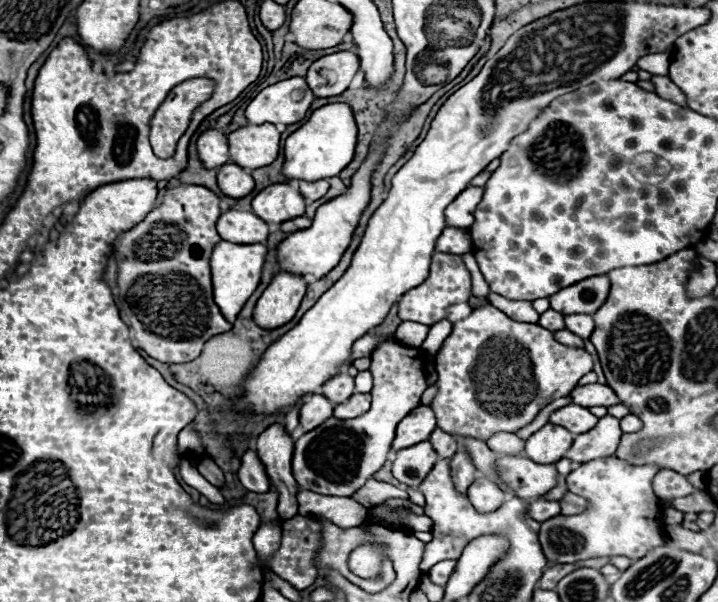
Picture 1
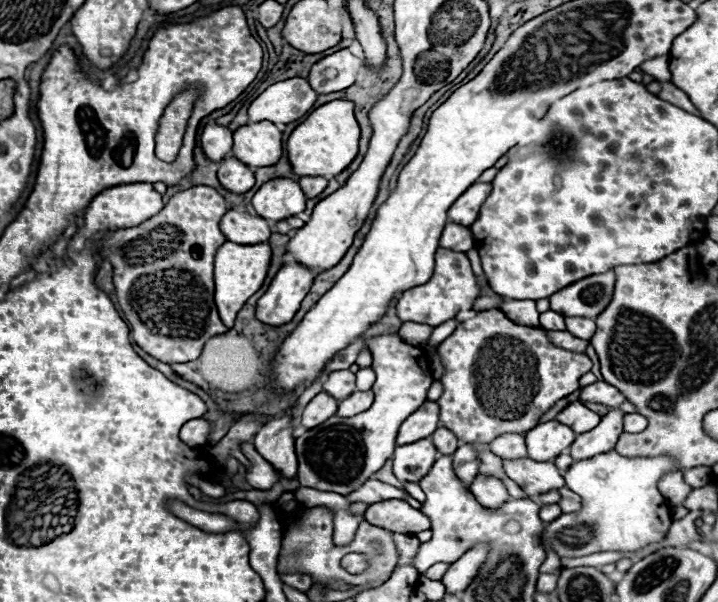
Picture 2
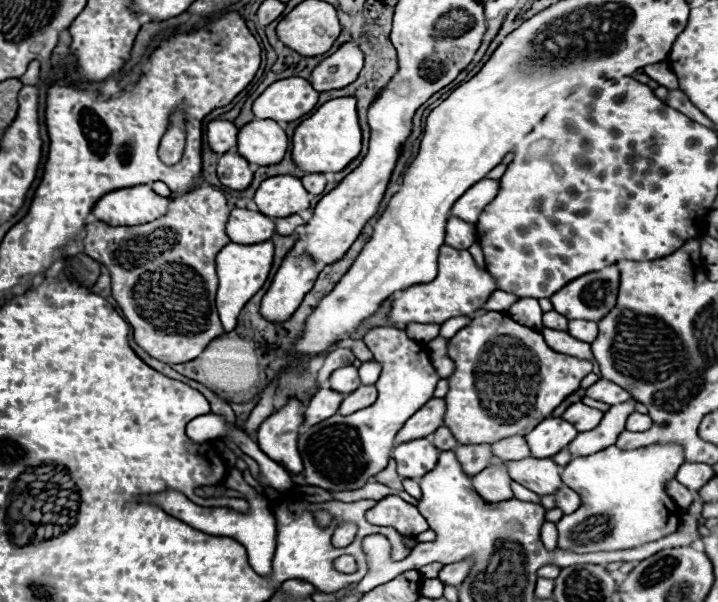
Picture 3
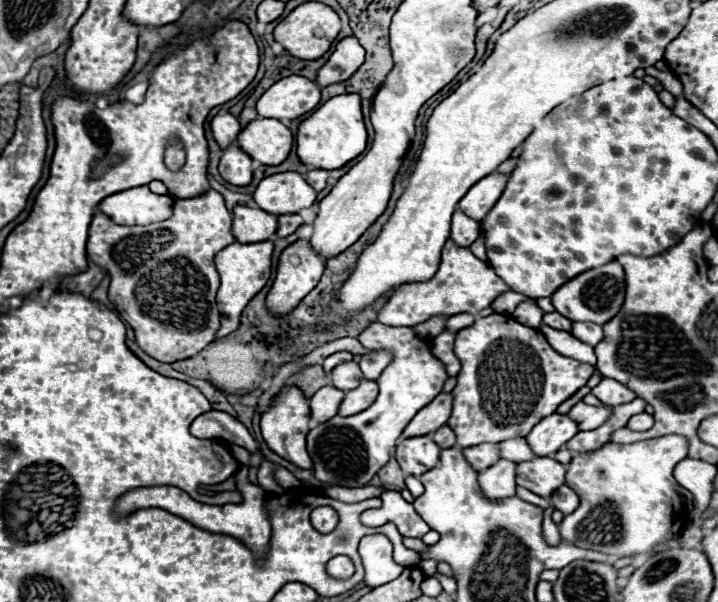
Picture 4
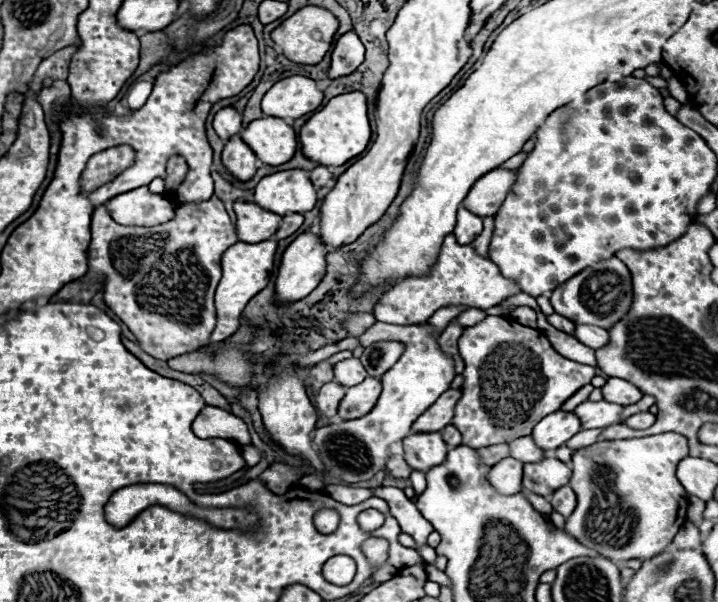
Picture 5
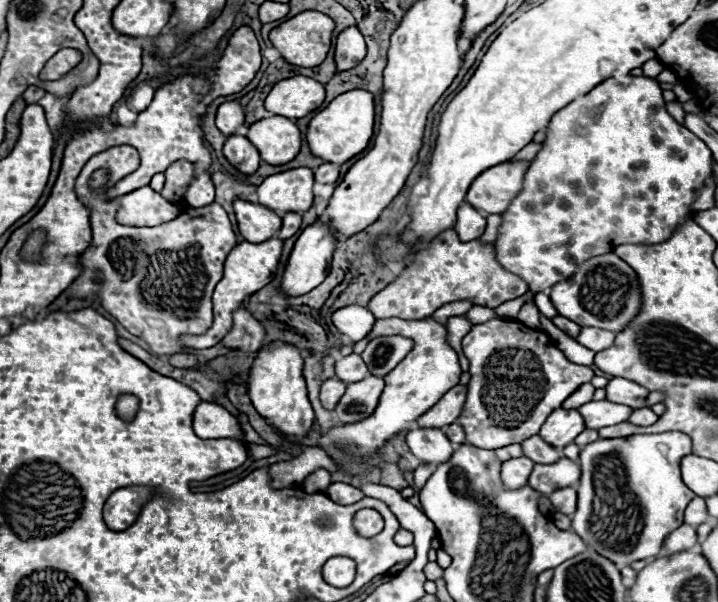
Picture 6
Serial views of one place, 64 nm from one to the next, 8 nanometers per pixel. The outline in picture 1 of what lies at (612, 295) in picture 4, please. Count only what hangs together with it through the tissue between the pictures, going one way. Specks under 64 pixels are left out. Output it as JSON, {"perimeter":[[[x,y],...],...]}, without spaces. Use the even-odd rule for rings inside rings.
{"perimeter":[[[592,276],[550,296],[550,308],[560,314],[594,314],[610,292],[606,276]]]}

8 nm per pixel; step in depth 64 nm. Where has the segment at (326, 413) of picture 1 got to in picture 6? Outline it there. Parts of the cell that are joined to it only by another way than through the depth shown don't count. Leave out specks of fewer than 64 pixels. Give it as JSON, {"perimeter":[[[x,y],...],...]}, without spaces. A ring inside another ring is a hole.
{"perimeter":[[[328,378],[324,380],[322,388],[320,388],[320,400],[324,404],[326,410],[334,410],[334,406],[338,404],[338,398],[342,396],[342,392],[346,390],[346,384],[338,378]]]}

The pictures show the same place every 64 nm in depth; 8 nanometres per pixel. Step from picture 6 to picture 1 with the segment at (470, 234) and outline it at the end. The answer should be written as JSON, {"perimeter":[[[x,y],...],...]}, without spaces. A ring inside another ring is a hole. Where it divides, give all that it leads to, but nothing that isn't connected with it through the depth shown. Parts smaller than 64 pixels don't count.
{"perimeter":[[[446,226],[436,242],[436,252],[448,254],[466,254],[472,250],[472,238],[466,228],[452,228]]]}

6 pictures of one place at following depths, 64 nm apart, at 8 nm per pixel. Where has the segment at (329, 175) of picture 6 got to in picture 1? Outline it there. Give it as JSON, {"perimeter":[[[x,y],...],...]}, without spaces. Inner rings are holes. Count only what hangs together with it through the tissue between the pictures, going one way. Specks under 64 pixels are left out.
{"perimeter":[[[300,180],[298,182],[298,190],[302,192],[302,196],[308,200],[308,202],[314,202],[318,198],[322,198],[326,192],[328,192],[328,182],[326,180],[316,180],[316,182],[306,182],[306,180]]]}

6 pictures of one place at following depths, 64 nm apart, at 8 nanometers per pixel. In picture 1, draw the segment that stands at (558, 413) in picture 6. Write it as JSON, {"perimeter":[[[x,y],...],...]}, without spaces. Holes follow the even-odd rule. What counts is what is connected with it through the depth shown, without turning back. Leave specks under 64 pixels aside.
{"perimeter":[[[548,422],[526,440],[526,456],[538,464],[554,464],[566,454],[572,440],[574,434]]]}

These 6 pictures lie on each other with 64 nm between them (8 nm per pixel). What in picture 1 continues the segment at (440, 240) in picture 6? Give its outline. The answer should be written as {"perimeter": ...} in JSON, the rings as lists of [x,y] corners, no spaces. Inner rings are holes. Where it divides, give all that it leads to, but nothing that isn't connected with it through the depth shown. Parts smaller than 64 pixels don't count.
{"perimeter":[[[436,252],[432,266],[430,266],[430,276],[426,278],[426,282],[422,282],[418,288],[412,288],[410,292],[406,292],[400,298],[398,316],[402,320],[432,326],[432,324],[448,318],[450,308],[454,304],[464,304],[470,300],[470,296],[472,296],[472,280],[470,280],[470,272],[468,272],[462,256]]]}

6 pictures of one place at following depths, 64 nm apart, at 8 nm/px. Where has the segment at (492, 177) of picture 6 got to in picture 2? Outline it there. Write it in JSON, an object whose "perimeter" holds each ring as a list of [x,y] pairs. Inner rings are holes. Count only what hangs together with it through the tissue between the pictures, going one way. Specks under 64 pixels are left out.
{"perimeter":[[[476,182],[474,186],[470,186],[470,190],[466,190],[466,194],[462,194],[462,198],[454,202],[454,206],[450,206],[448,210],[450,220],[464,226],[474,224],[478,210],[482,208],[482,202],[486,202],[490,192],[492,192],[492,182],[482,182],[482,184]]]}

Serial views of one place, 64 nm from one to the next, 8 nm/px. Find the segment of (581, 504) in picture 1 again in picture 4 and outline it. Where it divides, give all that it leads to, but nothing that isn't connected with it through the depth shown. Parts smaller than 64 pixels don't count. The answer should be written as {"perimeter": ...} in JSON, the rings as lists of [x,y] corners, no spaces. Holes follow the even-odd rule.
{"perimeter":[[[560,486],[554,494],[552,494],[552,498],[550,498],[550,502],[552,502],[552,506],[556,508],[556,510],[560,510],[564,516],[566,514],[572,514],[576,508],[578,508],[578,496],[568,488],[568,486]]]}

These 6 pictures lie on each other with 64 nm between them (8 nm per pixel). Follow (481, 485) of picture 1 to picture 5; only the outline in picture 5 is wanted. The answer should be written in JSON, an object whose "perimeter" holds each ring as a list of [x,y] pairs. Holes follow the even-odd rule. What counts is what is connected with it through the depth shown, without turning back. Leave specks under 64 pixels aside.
{"perimeter":[[[504,458],[502,462],[494,464],[490,472],[490,484],[500,494],[514,494],[522,490],[522,476],[524,476],[524,462],[518,462],[516,458]]]}

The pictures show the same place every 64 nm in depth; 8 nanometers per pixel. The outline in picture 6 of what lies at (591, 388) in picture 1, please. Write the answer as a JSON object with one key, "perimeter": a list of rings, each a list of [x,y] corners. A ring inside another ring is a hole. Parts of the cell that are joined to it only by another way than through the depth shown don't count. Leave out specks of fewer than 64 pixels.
{"perimeter":[[[612,378],[606,386],[606,394],[608,394],[606,398],[610,398],[610,402],[626,402],[626,406],[644,408],[650,390],[646,390],[644,386],[632,382],[632,380],[626,380],[626,378]]]}

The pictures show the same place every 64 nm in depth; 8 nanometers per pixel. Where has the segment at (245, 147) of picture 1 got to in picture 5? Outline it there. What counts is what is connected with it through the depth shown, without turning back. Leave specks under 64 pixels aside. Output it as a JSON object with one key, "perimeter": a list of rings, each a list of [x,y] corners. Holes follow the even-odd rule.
{"perimeter":[[[274,116],[250,122],[240,136],[254,150],[258,160],[268,166],[280,166],[288,162],[298,146],[294,128],[282,118]]]}

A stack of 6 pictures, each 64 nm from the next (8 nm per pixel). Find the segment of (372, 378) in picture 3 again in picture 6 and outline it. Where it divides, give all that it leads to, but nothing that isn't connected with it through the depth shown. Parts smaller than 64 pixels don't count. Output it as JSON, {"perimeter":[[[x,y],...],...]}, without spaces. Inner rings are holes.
{"perimeter":[[[382,336],[368,342],[366,350],[362,352],[362,360],[366,362],[370,374],[386,376],[406,354],[414,348],[410,338],[402,336]]]}

